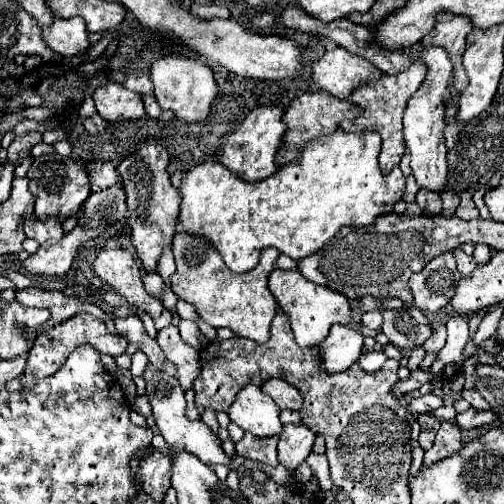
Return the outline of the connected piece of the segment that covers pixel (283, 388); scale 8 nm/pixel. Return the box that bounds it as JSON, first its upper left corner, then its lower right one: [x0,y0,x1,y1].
[261,379,303,411]

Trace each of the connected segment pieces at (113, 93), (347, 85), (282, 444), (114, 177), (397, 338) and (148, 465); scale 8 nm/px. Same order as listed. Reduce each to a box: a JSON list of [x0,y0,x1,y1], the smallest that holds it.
[[93,81,145,121],[311,47,381,99],[279,425,315,471],[87,161,119,191],[381,303,431,349],[141,451,171,501]]

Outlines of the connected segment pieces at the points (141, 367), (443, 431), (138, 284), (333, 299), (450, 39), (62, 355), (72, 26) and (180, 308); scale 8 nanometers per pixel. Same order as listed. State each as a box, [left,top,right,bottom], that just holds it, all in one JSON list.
[[131,351,149,376],[423,421,461,465],[95,249,171,331],[269,269,349,347],[421,11,473,93],[21,313,127,389],[43,17,89,57],[177,299,197,321]]

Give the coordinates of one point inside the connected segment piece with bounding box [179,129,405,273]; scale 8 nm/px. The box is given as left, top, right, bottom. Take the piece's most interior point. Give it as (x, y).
(337, 181)

